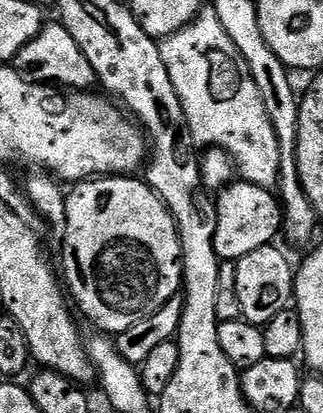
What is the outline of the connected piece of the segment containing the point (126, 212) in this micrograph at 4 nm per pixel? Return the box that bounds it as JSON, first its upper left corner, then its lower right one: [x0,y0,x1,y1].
[60,175,182,335]

